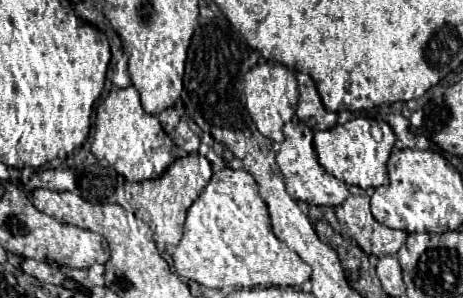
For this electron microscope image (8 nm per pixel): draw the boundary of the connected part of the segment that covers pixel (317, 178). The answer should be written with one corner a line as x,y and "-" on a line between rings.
296,120
286,122
282,128
284,134
284,142
280,144
272,144
272,150
276,154
276,164
280,174
284,176
284,184
286,184
286,192
300,202
306,202
310,206
338,206
348,198
348,184
330,176
318,162
312,150
312,134
310,128
306,124
298,124

